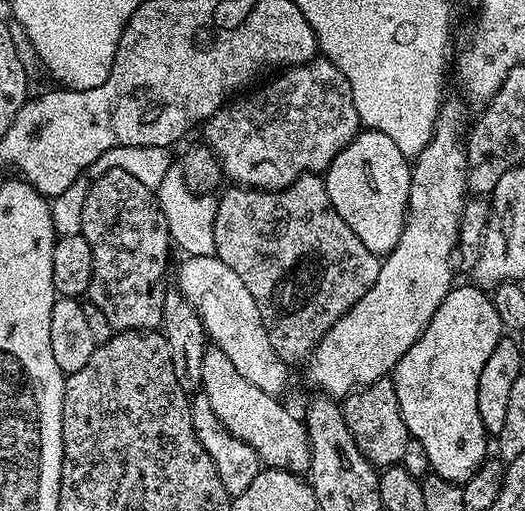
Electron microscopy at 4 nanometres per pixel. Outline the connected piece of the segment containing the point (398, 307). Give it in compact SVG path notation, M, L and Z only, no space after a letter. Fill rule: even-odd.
M446 98L437 112L437 124L433 130L431 141L411 163L411 189L409 204L405 210L403 233L399 233L399 241L395 249L381 259L379 277L359 301L317 343L317 347L307 360L309 379L324 394L330 397L344 397L358 387L366 387L375 381L386 378L393 366L415 345L415 341L427 329L431 317L435 317L435 309L447 297L454 286L453 267L455 268L455 252L457 234L459 233L459 217L465 208L467 198L467 172L469 162L465 156L467 122L465 123L466 104L460 98Z

